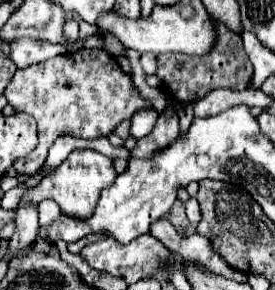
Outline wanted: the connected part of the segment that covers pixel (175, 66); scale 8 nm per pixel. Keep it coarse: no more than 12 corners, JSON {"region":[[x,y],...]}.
{"region":[[214,21],[202,57],[156,57],[156,75],[176,101],[194,103],[218,87],[246,89],[242,37]]}

